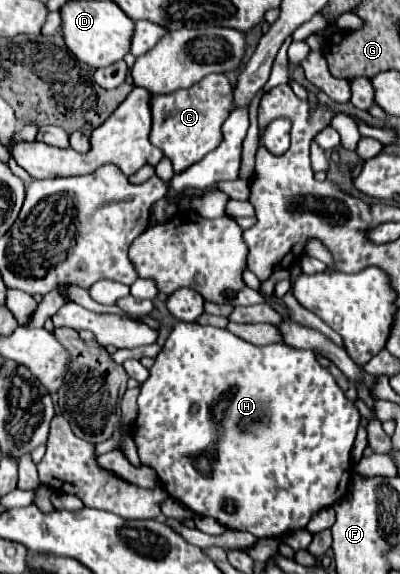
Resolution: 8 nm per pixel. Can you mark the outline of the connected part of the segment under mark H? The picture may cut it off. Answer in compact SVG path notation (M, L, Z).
M178 322L172 328L160 354L156 356L154 366L150 368L148 380L142 384L138 406L140 406L140 412L134 422L132 438L138 448L140 462L156 472L160 486L168 492L168 496L182 502L194 514L210 516L230 530L246 530L246 532L254 534L256 538L266 538L266 536L280 538L290 530L306 528L306 524L310 522L310 518L316 512L338 502L348 490L350 462L352 462L350 452L352 452L352 444L354 444L356 430L360 424L360 414L358 414L358 408L354 406L354 402L350 402L344 396L344 392L340 390L340 386L332 378L332 374L326 368L322 368L318 364L316 356L308 350L288 348L286 344L252 346L250 342L244 342L242 338L238 338L232 332L222 330L222 328L202 326L198 322L192 322L192 324Z

